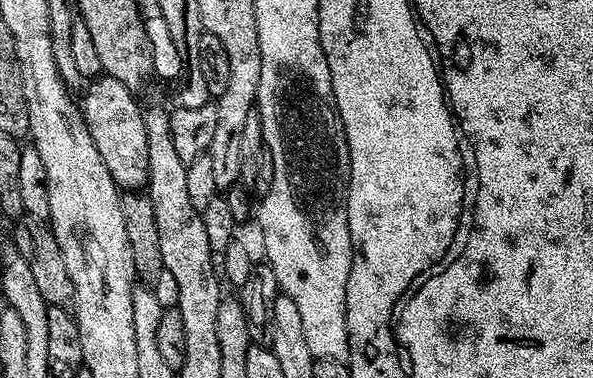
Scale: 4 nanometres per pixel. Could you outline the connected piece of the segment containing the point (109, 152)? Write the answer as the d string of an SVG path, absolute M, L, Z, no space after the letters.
M97 76L87 83L82 109L84 123L94 140L94 146L110 168L110 176L124 192L136 192L147 187L150 172L150 155L146 145L146 120L142 106L136 103L137 95L122 80Z

